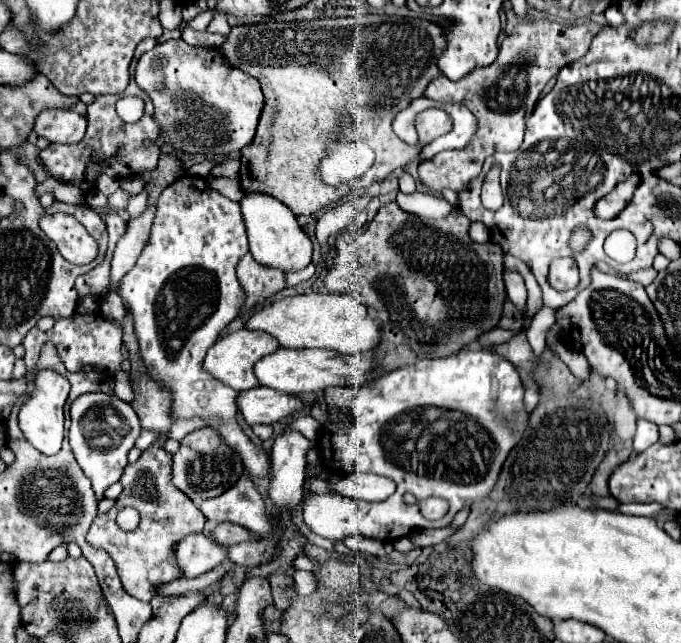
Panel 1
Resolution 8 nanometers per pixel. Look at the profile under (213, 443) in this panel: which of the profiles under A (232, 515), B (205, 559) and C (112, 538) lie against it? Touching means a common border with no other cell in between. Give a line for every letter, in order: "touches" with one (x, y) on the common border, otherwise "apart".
A: touches (222, 492)
B: apart
C: touches (177, 487)

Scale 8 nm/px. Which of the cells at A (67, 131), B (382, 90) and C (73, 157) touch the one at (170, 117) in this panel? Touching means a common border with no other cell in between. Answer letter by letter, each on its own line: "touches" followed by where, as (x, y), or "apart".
A: apart
B: touches (260, 89)
C: touches (150, 99)

